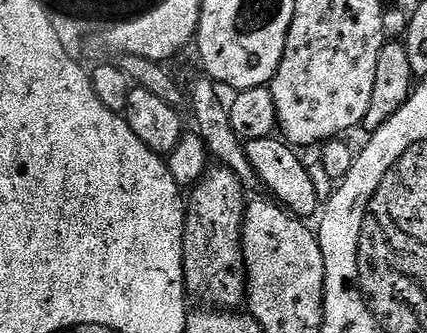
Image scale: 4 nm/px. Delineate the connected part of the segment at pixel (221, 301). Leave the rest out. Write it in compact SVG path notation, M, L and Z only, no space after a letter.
M214 164L189 191L186 202L186 227L182 241L184 280L187 295L199 298L199 303L223 312L234 312L246 301L246 262L242 258L242 221L246 215L248 194L240 180L227 166Z

